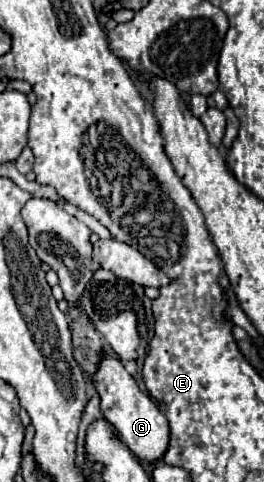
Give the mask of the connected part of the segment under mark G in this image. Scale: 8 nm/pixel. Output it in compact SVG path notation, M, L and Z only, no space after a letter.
M105 356L101 360L99 372L95 374L95 388L101 396L101 412L103 416L117 428L121 440L127 444L127 448L137 456L139 462L157 464L163 460L163 454L169 446L169 422L159 412L157 404L145 396L133 376L123 368L119 358Z

